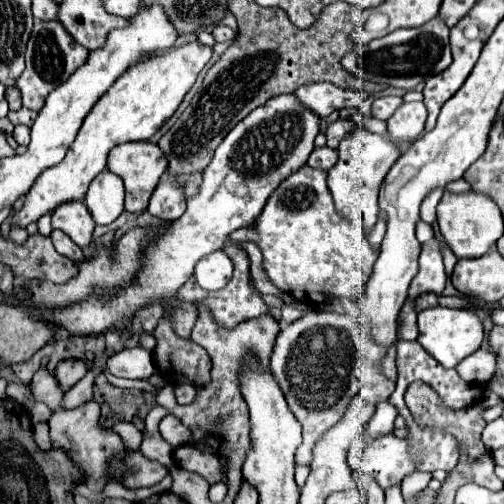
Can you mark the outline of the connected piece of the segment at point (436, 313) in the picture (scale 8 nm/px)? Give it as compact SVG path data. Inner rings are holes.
M441 306L427 308L419 312L417 326L419 326L417 342L423 344L423 348L445 368L455 368L465 356L479 350L483 342L483 326L473 310L455 310L455 308L441 308Z

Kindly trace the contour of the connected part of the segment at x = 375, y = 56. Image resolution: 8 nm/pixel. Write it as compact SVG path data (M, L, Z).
M437 16L419 28L401 28L383 38L373 40L369 46L355 46L341 60L341 66L361 80L389 84L393 88L413 90L427 78L443 72L451 64L449 28Z

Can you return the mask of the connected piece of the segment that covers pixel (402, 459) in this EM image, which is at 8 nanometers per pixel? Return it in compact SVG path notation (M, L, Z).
M393 434L381 436L365 450L361 470L373 476L381 488L399 484L407 474L415 472L415 462L407 450L407 440L401 440Z

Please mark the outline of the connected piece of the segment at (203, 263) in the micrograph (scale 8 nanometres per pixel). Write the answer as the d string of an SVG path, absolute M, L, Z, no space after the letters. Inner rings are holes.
M223 250L201 258L195 266L195 280L207 292L221 290L233 276L233 262Z

